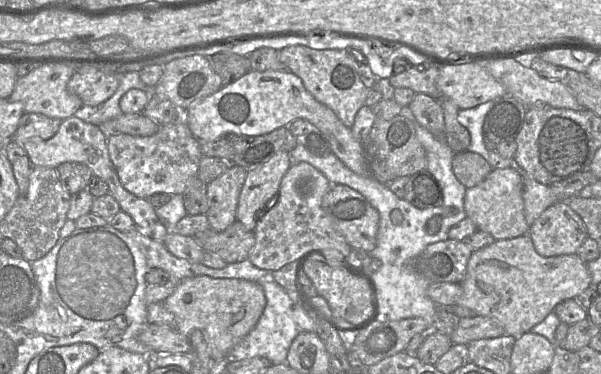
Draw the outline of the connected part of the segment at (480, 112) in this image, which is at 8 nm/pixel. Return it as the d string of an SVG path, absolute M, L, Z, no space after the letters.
M496 99L480 104L471 109L460 109L458 121L470 133L470 144L467 151L480 154L489 162L490 151L485 146L483 124L486 115L491 110Z

